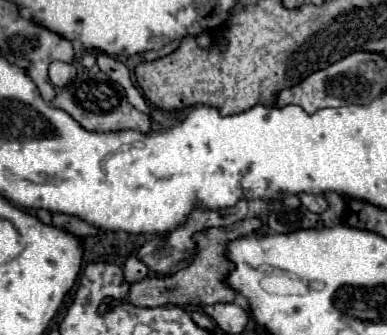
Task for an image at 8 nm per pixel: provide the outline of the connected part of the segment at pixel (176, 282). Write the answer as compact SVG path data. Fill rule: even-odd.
M250 218L250 220L240 220L228 228L216 228L216 230L204 230L196 234L196 244L200 246L200 254L196 254L194 262L190 262L188 268L176 272L174 276L168 278L146 278L142 282L136 282L130 286L130 302L136 306L164 306L164 304L216 304L216 302L234 302L236 290L232 290L226 280L228 274L234 270L234 264L226 258L226 248L232 240L254 234L262 228L260 218Z

